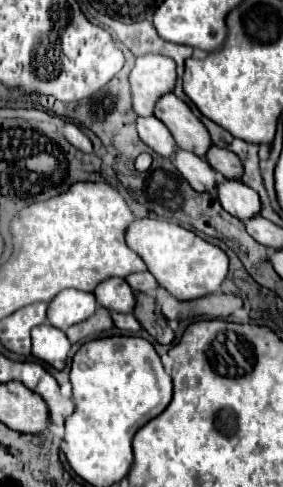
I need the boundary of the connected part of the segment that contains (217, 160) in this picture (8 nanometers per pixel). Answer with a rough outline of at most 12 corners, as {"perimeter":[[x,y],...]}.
{"perimeter":[[211,146],[205,160],[225,178],[241,178],[241,160],[227,148]]}

